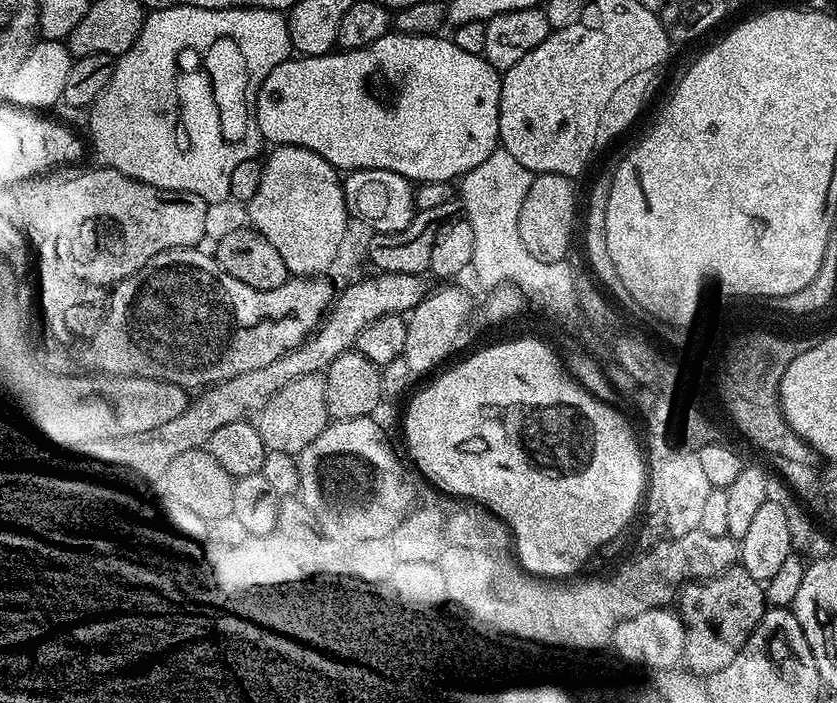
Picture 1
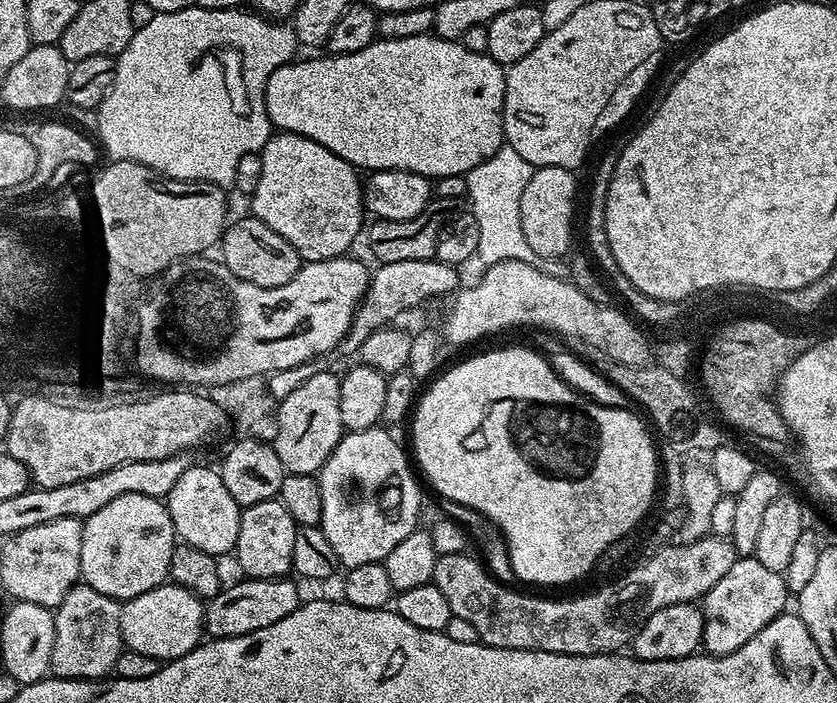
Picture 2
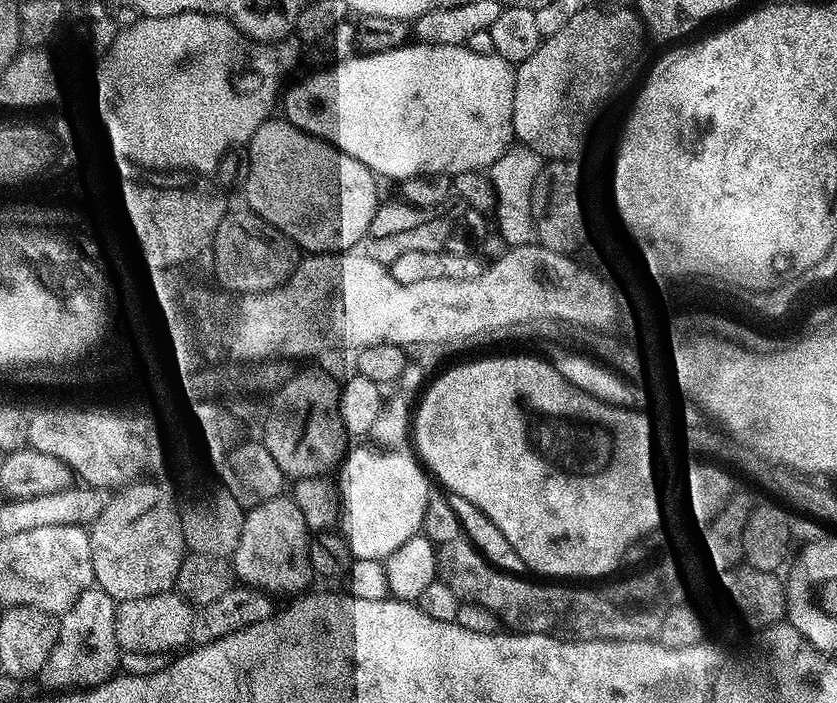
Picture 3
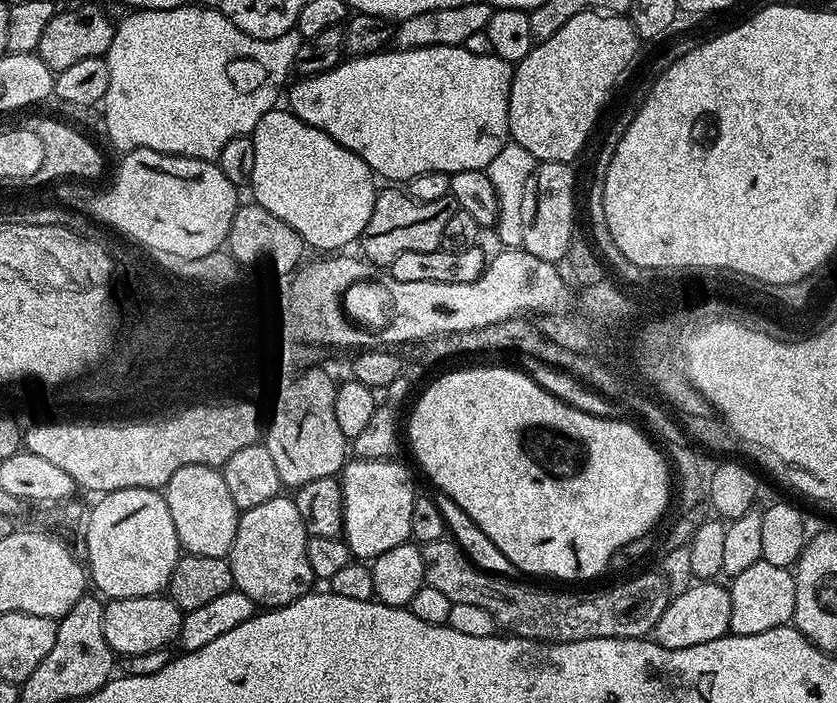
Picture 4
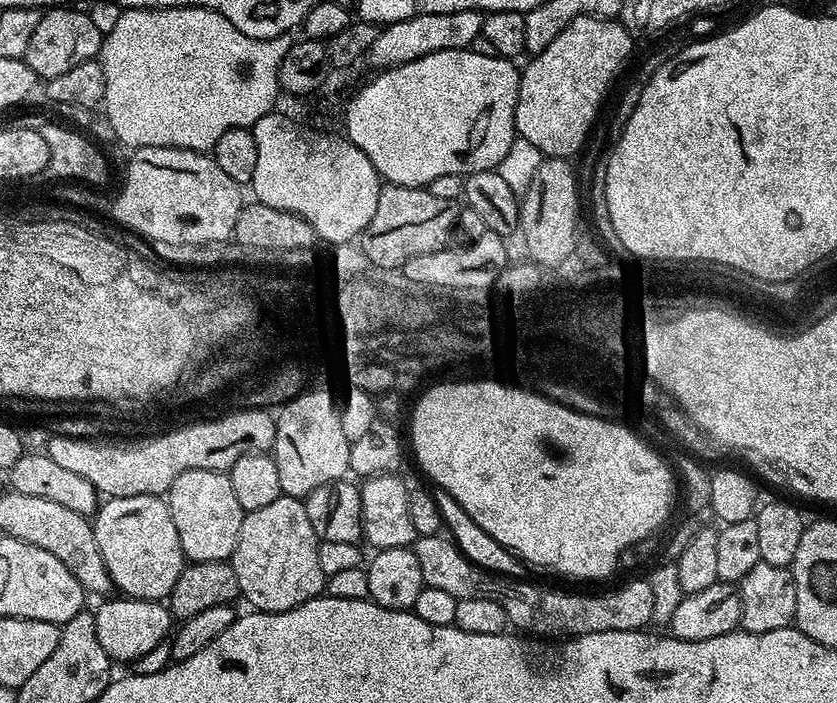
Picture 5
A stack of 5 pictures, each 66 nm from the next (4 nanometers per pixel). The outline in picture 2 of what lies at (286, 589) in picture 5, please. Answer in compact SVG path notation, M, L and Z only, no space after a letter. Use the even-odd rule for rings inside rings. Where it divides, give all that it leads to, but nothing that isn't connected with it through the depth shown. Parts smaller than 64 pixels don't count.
M279 499L258 502L254 506L243 509L238 526L238 542L234 549L234 557L240 563L245 577L254 580L278 580L292 572L294 558L294 538L297 525L294 518L281 504Z

